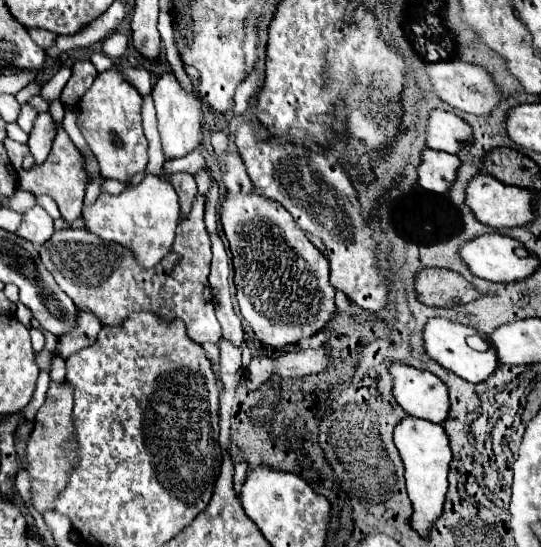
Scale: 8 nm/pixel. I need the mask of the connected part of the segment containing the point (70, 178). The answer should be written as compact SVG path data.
M57 128L57 138L53 142L53 148L51 148L51 154L47 156L47 160L43 164L33 166L31 170L19 172L19 188L29 190L35 196L39 196L39 194L51 196L57 202L57 206L69 226L79 218L87 182L89 182L89 174L85 170L85 160L81 156L79 148L71 142L71 138L67 136L67 132L63 128Z

